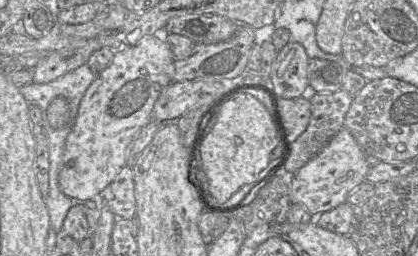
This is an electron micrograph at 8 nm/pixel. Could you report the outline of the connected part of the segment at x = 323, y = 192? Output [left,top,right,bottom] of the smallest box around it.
[291,128,371,217]

